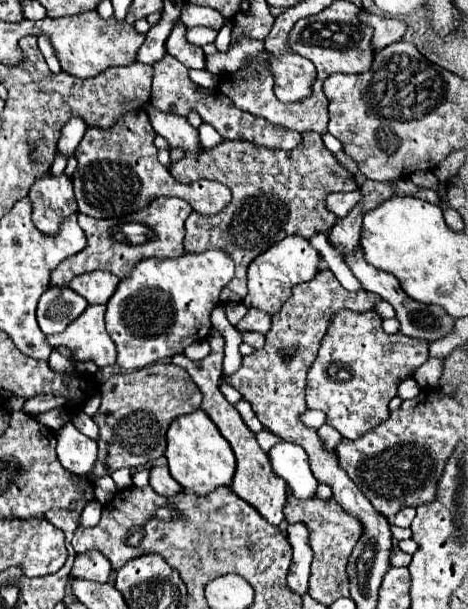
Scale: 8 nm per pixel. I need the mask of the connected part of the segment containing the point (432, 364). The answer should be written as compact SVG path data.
M429 357L429 361L415 371L413 379L415 379L423 389L437 387L437 385L439 385L439 379L441 379L441 375L443 375L443 363L445 363L445 357Z

